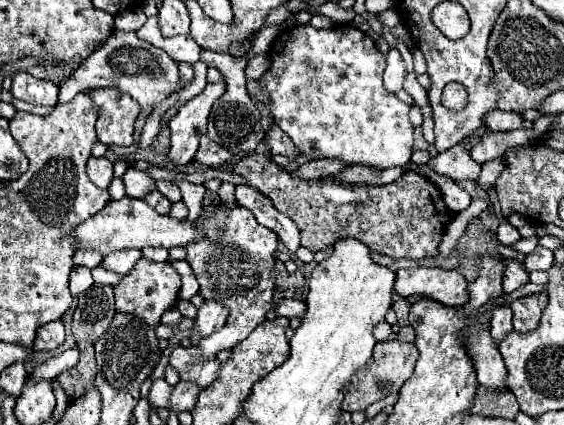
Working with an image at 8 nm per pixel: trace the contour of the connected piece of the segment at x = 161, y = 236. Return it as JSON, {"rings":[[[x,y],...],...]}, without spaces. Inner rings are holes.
{"rings":[[[124,196],[122,200],[110,200],[104,210],[94,214],[94,218],[88,218],[86,222],[78,224],[76,230],[72,230],[74,250],[96,250],[102,256],[108,256],[116,250],[126,250],[126,248],[138,248],[142,250],[144,246],[164,246],[164,248],[174,248],[174,246],[186,246],[188,242],[200,238],[196,234],[196,228],[186,222],[176,222],[170,216],[156,214],[152,206],[148,206],[144,200],[136,200],[130,196]]]}

